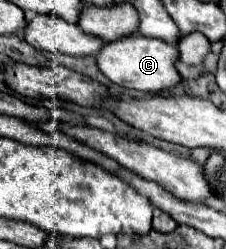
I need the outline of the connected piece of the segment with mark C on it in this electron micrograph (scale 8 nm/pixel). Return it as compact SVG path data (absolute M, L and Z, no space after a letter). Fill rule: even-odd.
M130 35L122 37L118 41L106 43L100 53L96 55L100 71L116 85L128 87L128 89L138 89L138 91L150 91L150 93L160 93L166 89L176 87L182 77L176 69L178 63L178 47L168 45L160 39L148 39L144 35Z

